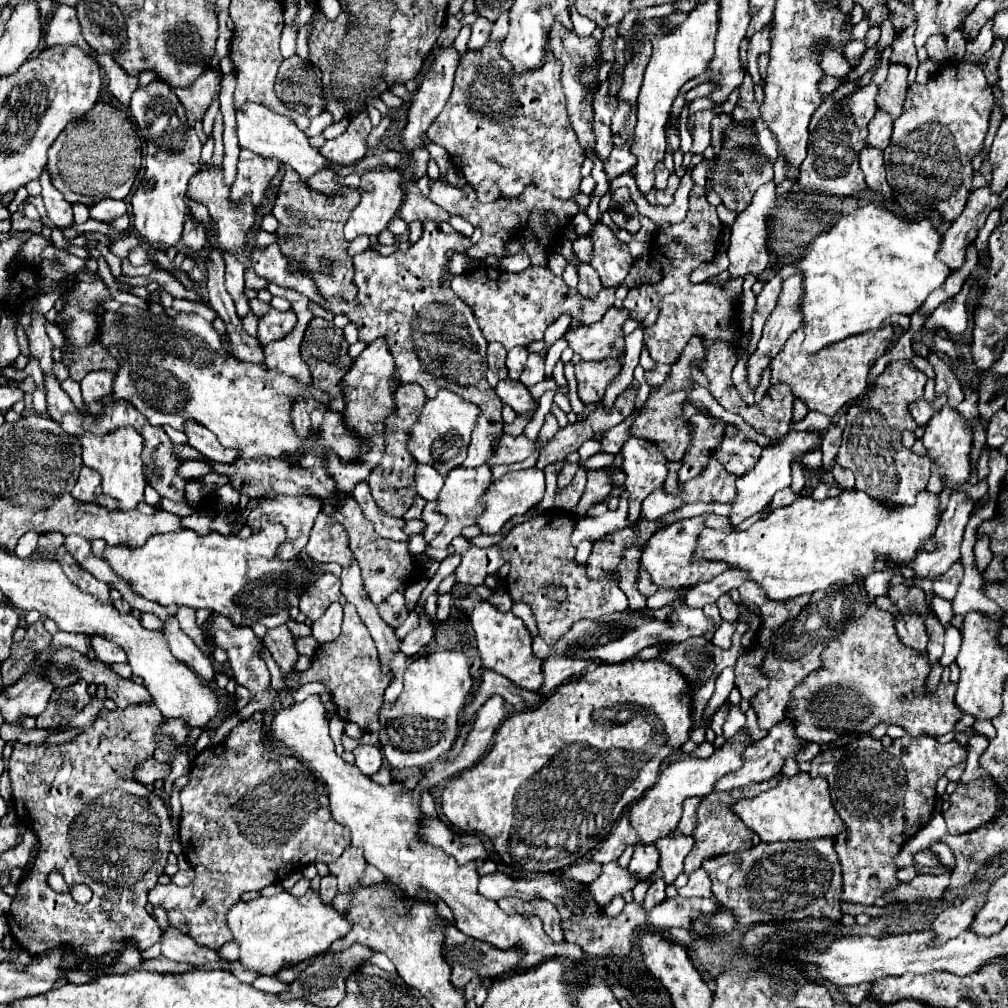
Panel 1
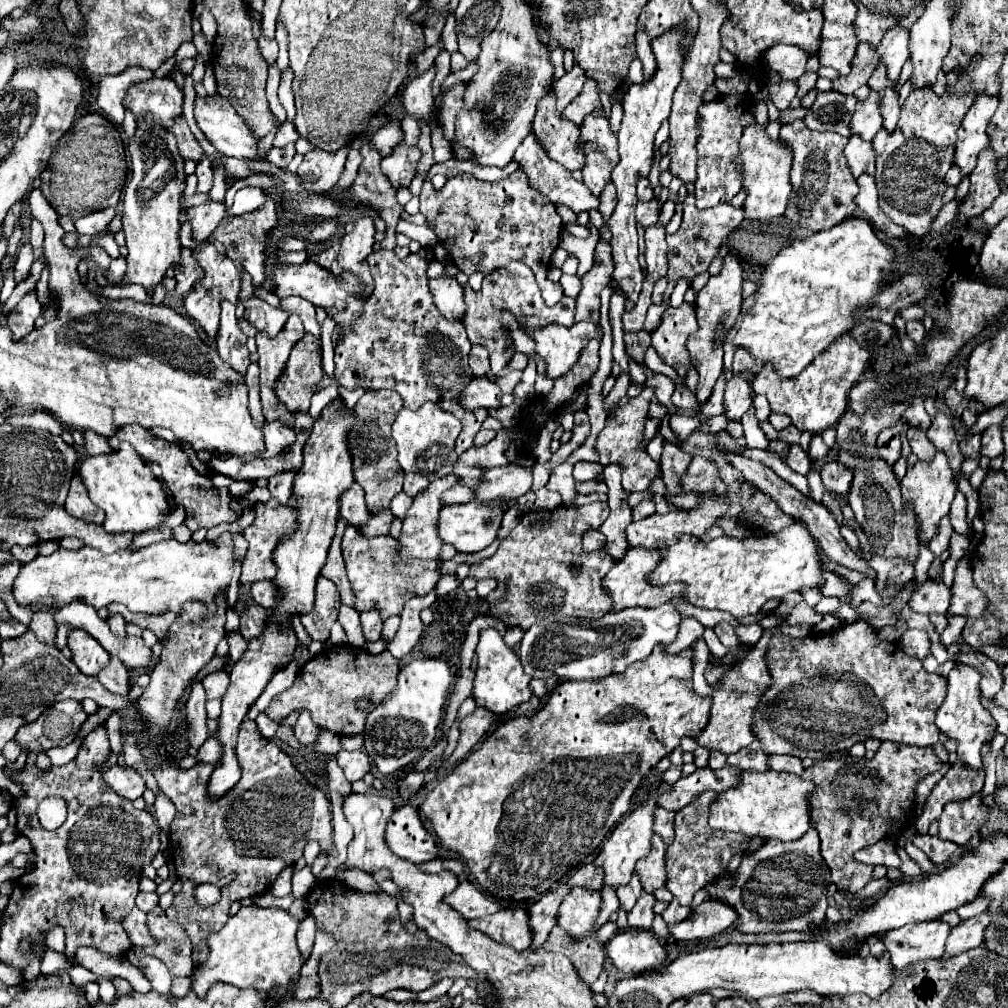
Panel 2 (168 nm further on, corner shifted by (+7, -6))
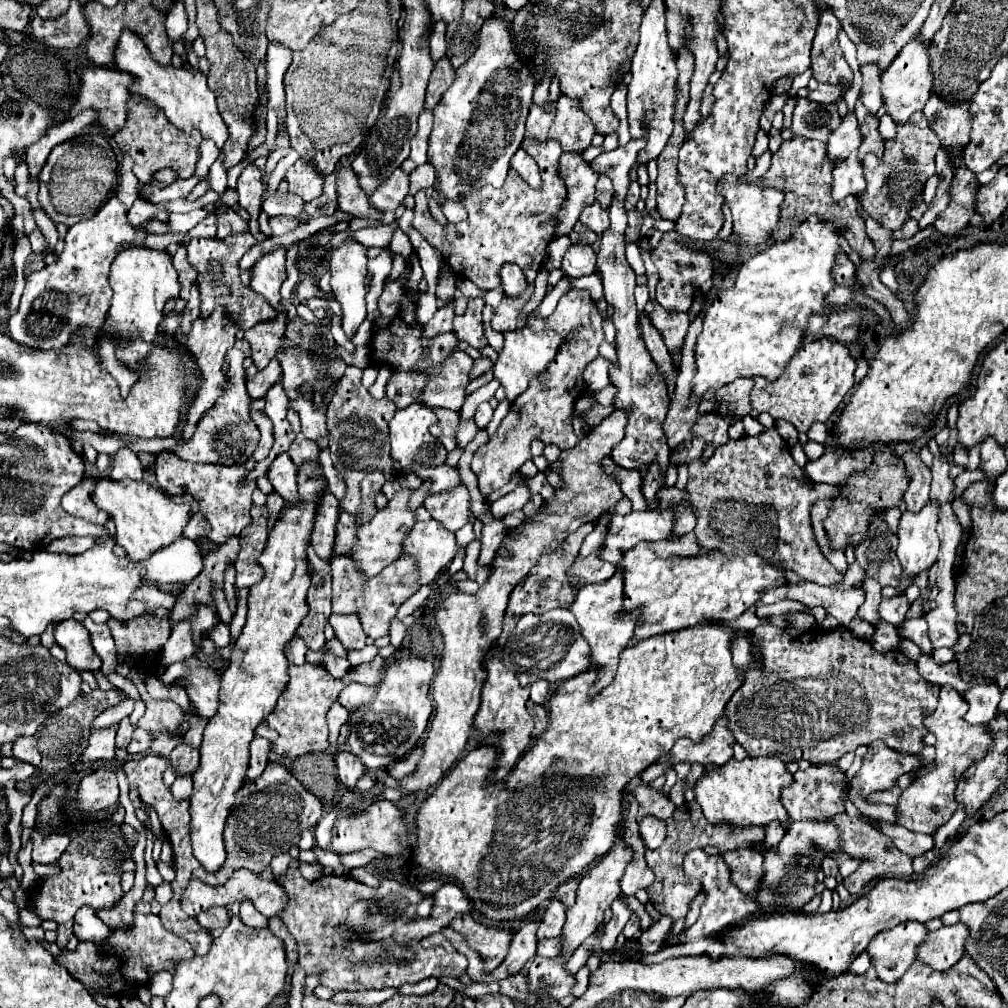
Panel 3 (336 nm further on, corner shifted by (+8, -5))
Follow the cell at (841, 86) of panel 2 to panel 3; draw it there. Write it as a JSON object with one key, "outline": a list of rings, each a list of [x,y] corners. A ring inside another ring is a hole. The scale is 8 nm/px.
{"outline":[[[819,84],[817,90],[813,90],[807,100],[811,102],[817,102],[817,104],[831,104],[831,102],[837,102],[837,98],[841,96],[839,94],[839,86],[829,86],[829,84]]]}

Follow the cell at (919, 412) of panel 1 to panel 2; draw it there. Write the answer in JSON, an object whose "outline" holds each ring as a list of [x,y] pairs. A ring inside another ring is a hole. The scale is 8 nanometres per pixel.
{"outline":[[[910,427],[908,429],[908,441],[912,451],[918,455],[918,459],[932,459],[936,453],[934,443],[928,439],[926,431],[920,427]]]}

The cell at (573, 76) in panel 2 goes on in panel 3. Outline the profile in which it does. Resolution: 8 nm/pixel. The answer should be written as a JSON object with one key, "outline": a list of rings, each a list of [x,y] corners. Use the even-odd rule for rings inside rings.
{"outline":[[[531,106],[527,128],[525,128],[525,138],[537,138],[537,142],[547,140],[547,132],[553,122],[553,114],[555,112],[545,112],[543,106]]]}

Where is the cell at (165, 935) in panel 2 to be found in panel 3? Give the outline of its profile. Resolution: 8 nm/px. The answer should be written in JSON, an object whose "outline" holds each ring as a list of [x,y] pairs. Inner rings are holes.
{"outline":[[[139,902],[137,908],[133,908],[133,926],[129,930],[111,930],[105,942],[79,942],[75,952],[63,950],[55,962],[65,966],[73,978],[77,978],[89,994],[113,994],[123,996],[123,980],[131,982],[133,986],[143,986],[155,972],[167,970],[173,972],[177,962],[193,958],[195,952],[191,944],[173,932],[165,930],[159,916],[153,916],[147,902]],[[113,952],[111,956],[99,956]]]}

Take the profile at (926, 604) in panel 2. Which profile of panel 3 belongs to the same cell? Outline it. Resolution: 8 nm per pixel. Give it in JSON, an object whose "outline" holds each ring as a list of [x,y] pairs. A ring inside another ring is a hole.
{"outline":[[[905,596],[885,598],[879,604],[879,618],[887,624],[901,624],[905,620],[905,614],[909,610],[909,602]]]}

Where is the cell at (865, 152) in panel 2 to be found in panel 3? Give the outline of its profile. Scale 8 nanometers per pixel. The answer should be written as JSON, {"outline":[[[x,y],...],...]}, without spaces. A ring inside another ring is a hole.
{"outline":[[[849,158],[841,162],[837,168],[833,168],[833,182],[831,182],[831,196],[835,200],[843,200],[849,194],[859,196],[861,190],[865,190],[865,178],[863,178],[863,166]]]}

